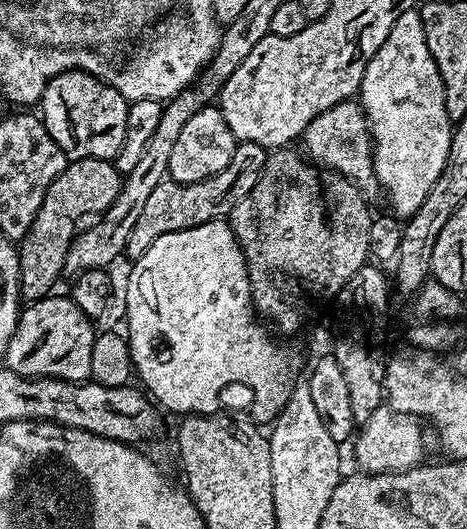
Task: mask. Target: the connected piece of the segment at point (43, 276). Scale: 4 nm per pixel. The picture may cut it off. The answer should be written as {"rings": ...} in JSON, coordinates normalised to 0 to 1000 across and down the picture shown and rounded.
{"rings":[[[188,297],[148,304],[118,338],[118,346],[109,346],[58,444],[41,457],[45,560],[56,571],[84,569],[116,552],[113,537],[139,516],[143,474],[169,439],[169,427],[176,423],[171,418],[180,410],[197,412],[201,406],[225,403],[229,391],[246,384],[261,340],[263,331],[242,304]]]}

